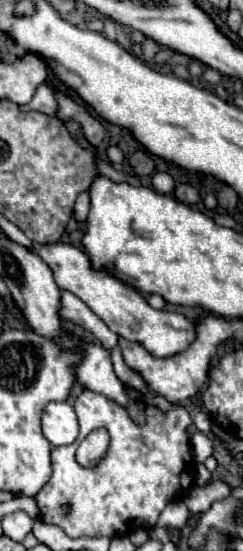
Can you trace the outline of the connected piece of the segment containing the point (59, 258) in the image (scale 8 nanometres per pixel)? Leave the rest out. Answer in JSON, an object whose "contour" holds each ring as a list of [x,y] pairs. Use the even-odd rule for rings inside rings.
{"contour":[[[69,243],[43,245],[39,249],[39,257],[53,269],[59,289],[77,295],[83,303],[89,305],[95,315],[99,315],[107,323],[113,333],[141,343],[153,357],[171,357],[173,353],[185,351],[195,341],[195,323],[191,323],[183,313],[153,309],[135,287],[125,285],[115,275],[103,269],[93,269],[91,259],[83,249]]]}

